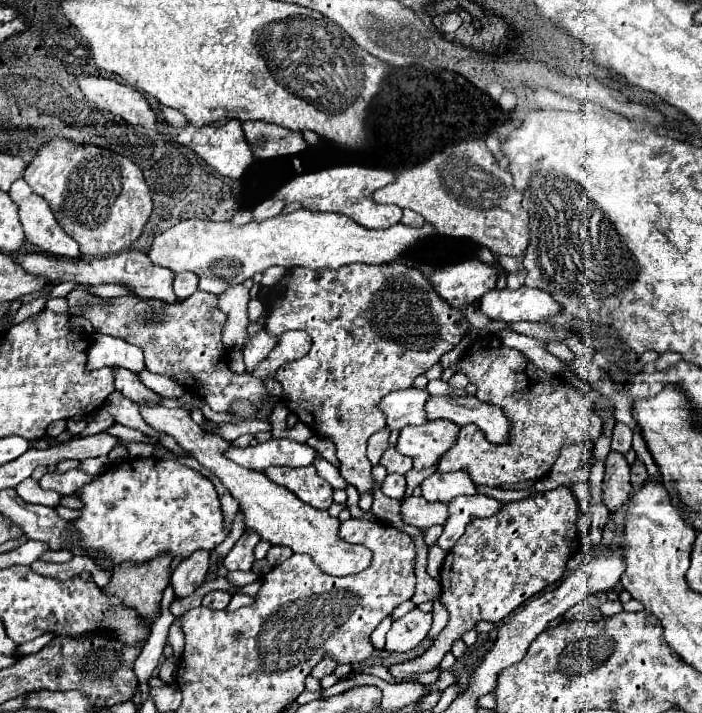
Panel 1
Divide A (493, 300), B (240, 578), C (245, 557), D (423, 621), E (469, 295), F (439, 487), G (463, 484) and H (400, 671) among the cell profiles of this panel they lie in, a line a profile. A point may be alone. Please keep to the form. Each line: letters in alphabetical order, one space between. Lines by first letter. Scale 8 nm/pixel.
A
B
C
D
E
F G
H

